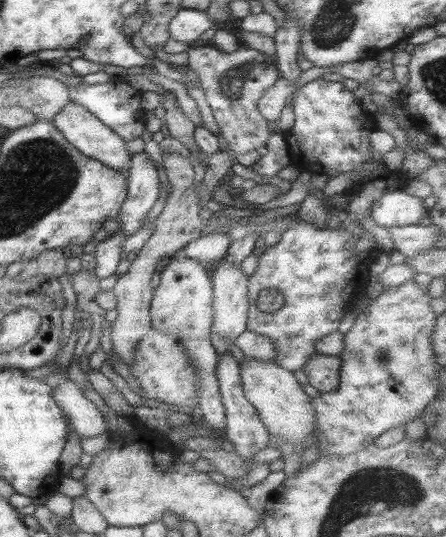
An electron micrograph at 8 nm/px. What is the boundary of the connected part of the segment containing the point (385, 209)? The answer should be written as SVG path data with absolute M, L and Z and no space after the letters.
M400 189L384 193L382 198L374 202L371 210L371 216L376 221L376 224L386 229L392 228L393 226L418 225L418 222L425 215L428 216L428 210L425 209L423 199L407 194L406 191Z

